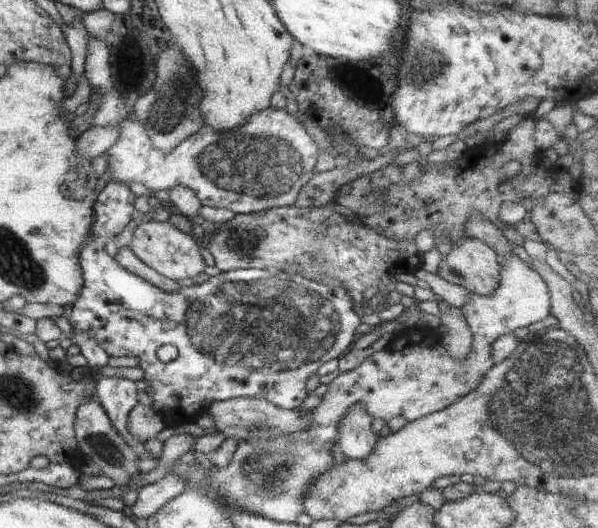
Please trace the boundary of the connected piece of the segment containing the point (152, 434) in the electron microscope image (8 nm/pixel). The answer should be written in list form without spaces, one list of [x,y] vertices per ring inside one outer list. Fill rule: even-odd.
[[[141,403],[136,404],[129,413],[127,430],[131,437],[141,443],[155,439],[157,434],[166,428],[166,422],[155,409]]]

